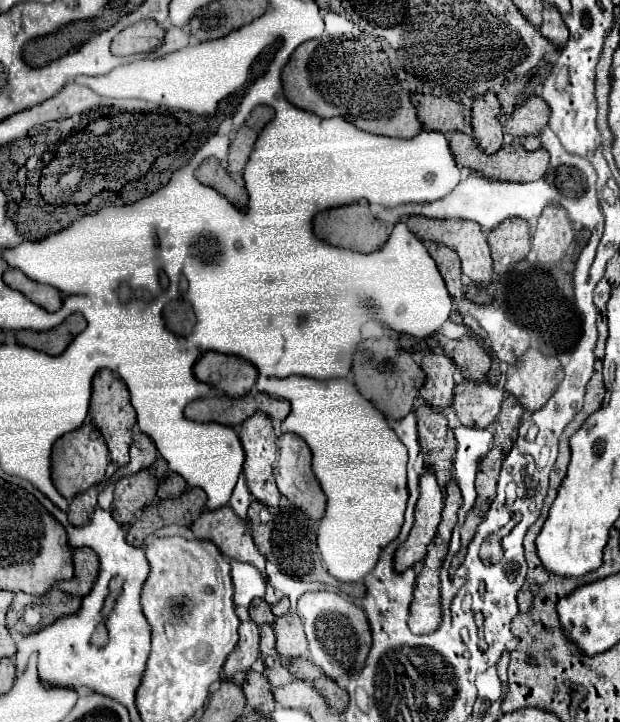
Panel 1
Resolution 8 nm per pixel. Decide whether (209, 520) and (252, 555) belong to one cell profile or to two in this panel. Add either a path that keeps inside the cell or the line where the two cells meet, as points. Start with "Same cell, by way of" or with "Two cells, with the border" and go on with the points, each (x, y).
Same cell, by way of (251, 555)

